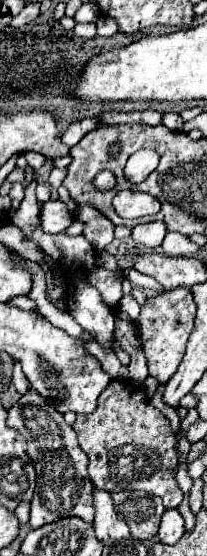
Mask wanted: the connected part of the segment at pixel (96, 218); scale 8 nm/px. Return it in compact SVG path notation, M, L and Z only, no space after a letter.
M80 206L76 220L84 224L84 236L96 252L102 252L114 240L114 224L100 210L94 210L94 206Z

